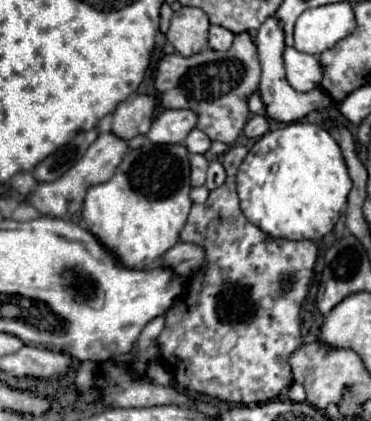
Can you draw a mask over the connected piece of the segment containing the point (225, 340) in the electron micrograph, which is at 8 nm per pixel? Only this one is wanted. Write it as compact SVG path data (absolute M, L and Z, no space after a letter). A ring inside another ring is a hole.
M232 146L228 154L224 154L224 168L228 174L224 188L212 190L206 204L194 204L190 210L180 240L204 246L206 264L192 274L188 294L184 294L182 300L166 312L166 326L160 334L160 344L162 360L180 386L212 398L220 398L224 402L262 404L274 400L282 392L282 388L288 388L292 382L288 356L300 346L300 308L314 274L318 248L312 240L268 242L266 234L262 234L242 216L234 178L246 152L248 148L244 146ZM286 274L294 274L296 282L284 296L280 296Z

